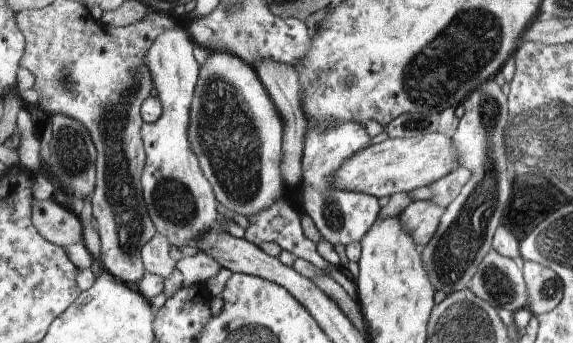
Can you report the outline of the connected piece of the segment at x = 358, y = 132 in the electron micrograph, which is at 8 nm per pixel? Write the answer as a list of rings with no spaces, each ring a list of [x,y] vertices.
[[[347,122],[335,126],[313,126],[308,124],[302,156],[302,183],[300,184],[304,212],[314,221],[322,238],[331,244],[347,246],[362,242],[363,237],[377,222],[381,212],[378,197],[363,192],[341,190],[337,186],[336,174],[355,154],[371,146],[372,135],[367,134],[363,124]]]

